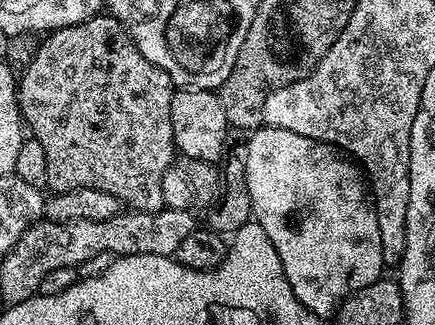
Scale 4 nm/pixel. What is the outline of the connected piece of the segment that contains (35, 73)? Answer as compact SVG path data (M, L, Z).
M98 16L89 18L74 26L64 26L58 30L46 33L41 42L41 47L33 54L29 67L19 74L17 87L17 104L21 108L21 117L28 133L43 144L43 152L47 156L47 180L45 186L54 194L71 192L75 188L99 188L99 192L111 192L121 201L122 207L133 212L159 212L166 209L163 200L163 172L174 165L175 147L173 144L173 129L171 128L171 100L173 99L174 84L171 76L163 72L151 60L139 52L139 48L129 37L124 24L112 16Z

